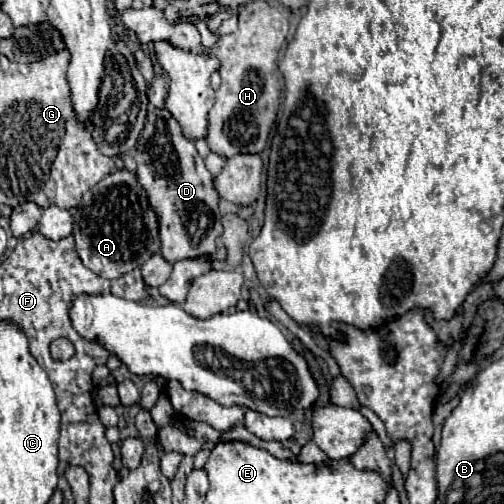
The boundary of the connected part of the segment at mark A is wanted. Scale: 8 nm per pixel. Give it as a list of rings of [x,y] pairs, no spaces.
[[[120,169],[104,177],[96,187],[84,193],[78,207],[72,211],[74,217],[74,237],[76,237],[76,253],[82,263],[92,269],[96,275],[104,279],[118,279],[120,275],[142,267],[154,253],[160,251],[160,233],[158,233],[158,217],[148,201],[146,189],[138,183],[136,173],[128,169]]]

